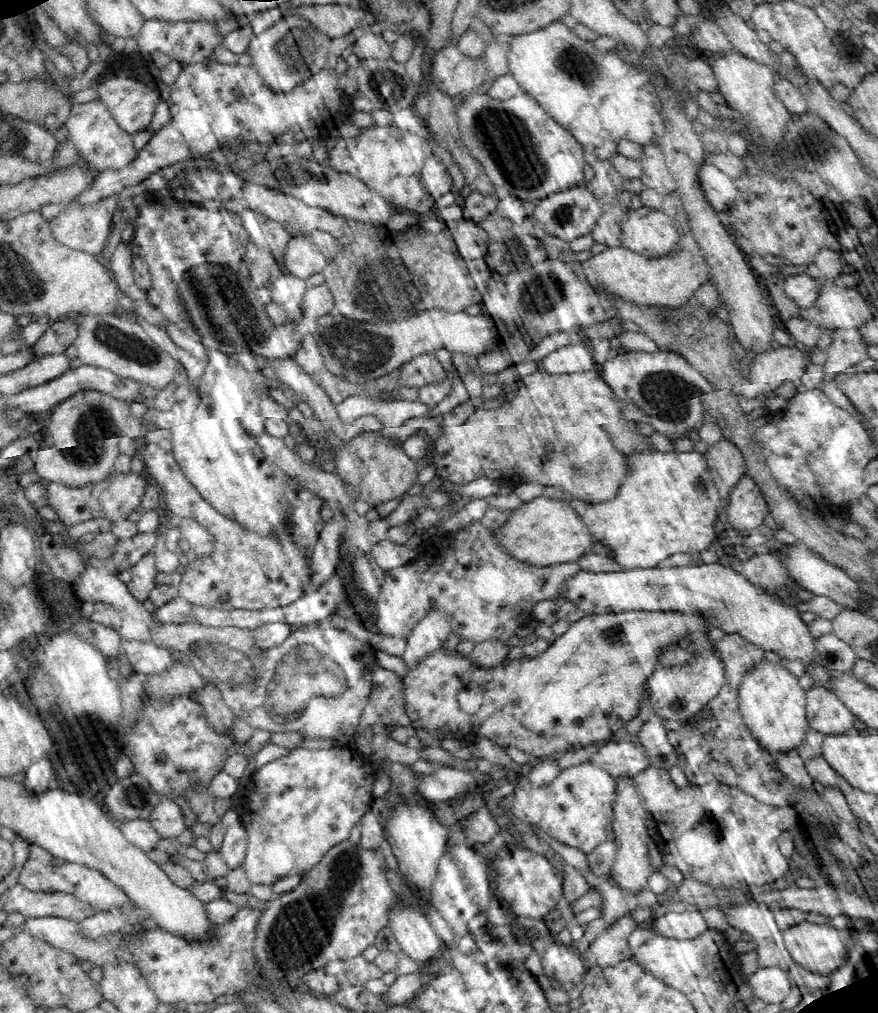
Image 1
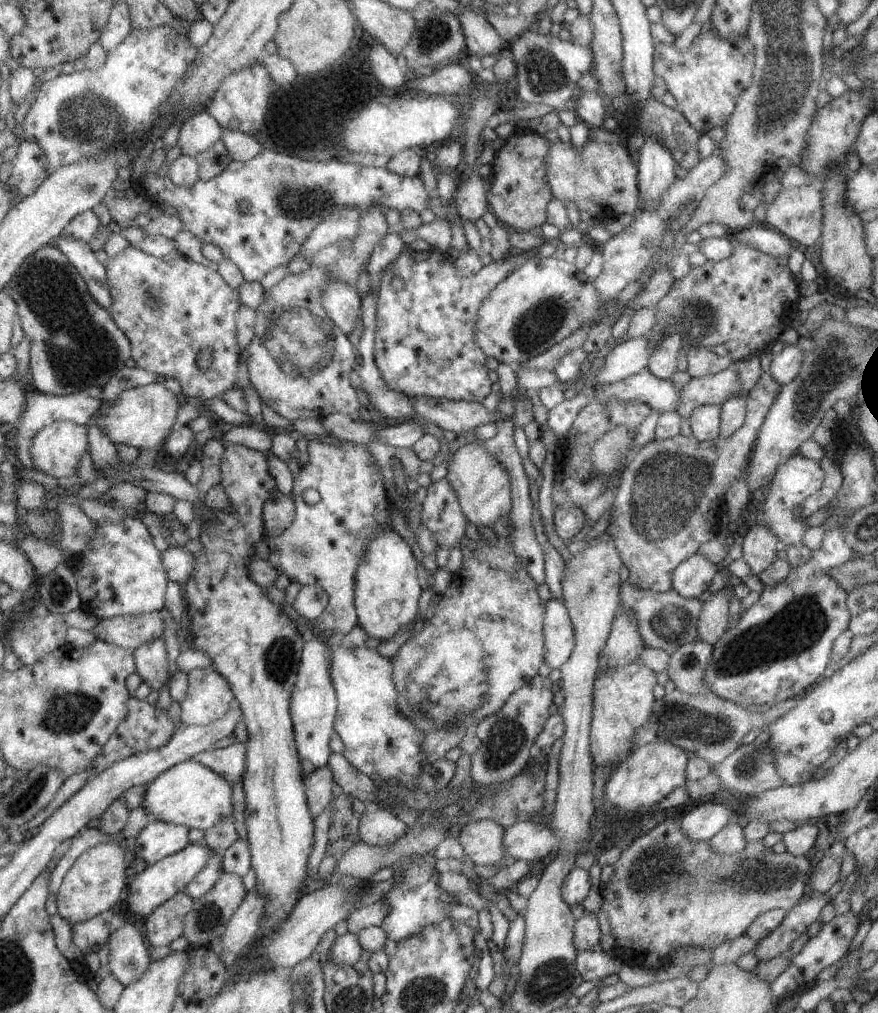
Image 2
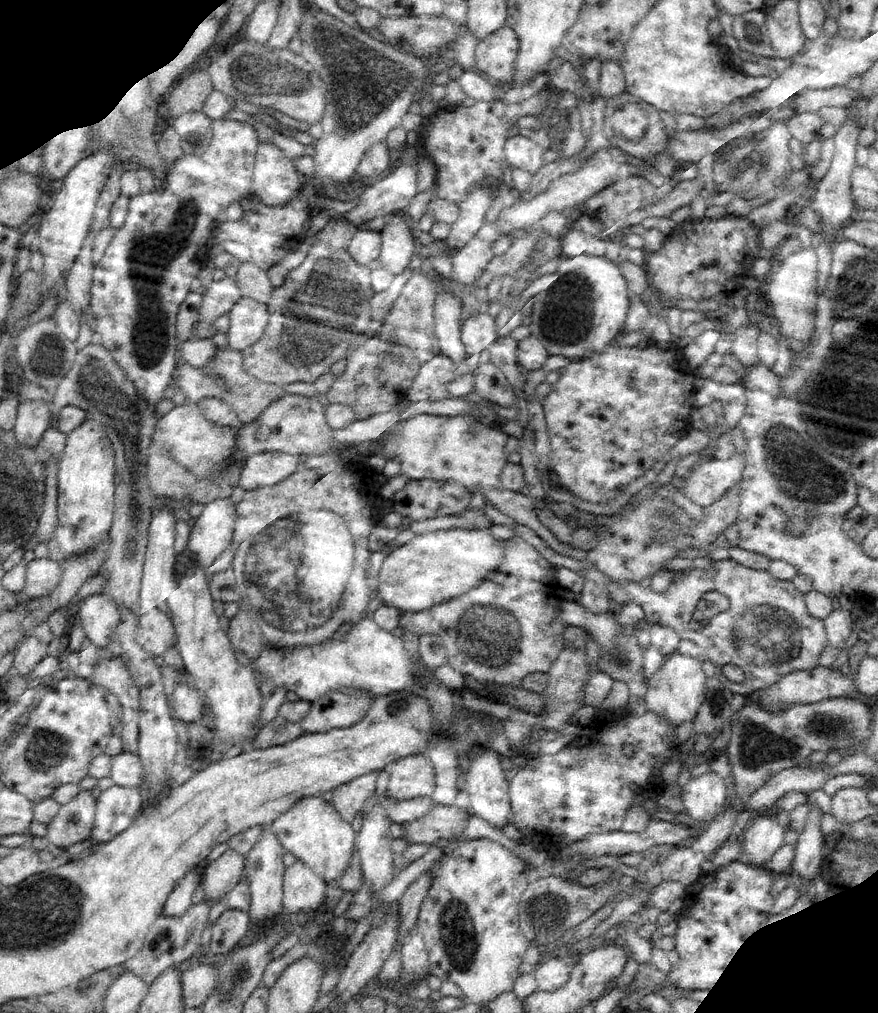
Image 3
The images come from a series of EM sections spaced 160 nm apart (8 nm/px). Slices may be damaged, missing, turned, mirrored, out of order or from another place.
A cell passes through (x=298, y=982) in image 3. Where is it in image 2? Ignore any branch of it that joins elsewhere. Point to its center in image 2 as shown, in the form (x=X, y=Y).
(x=92, y=885)

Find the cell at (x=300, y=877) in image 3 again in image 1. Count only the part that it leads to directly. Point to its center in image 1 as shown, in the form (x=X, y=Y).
(x=827, y=714)

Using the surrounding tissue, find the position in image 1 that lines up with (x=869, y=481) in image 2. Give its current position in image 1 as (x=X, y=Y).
(x=331, y=90)

